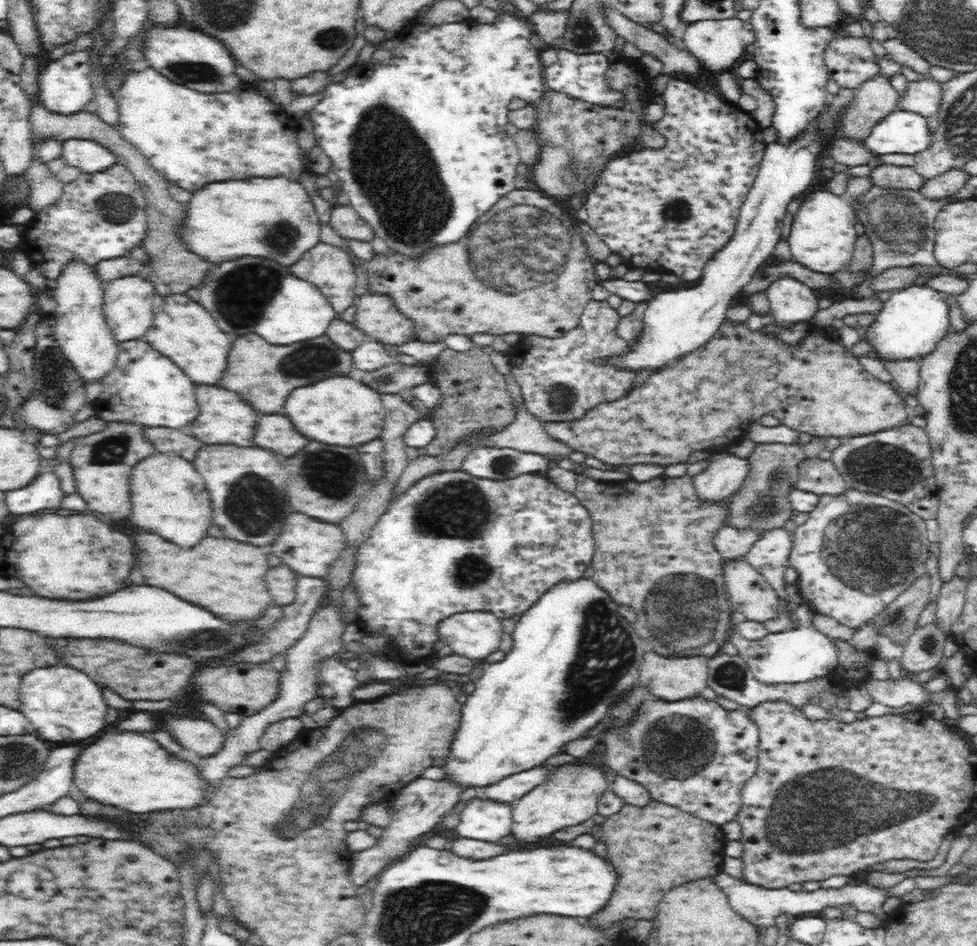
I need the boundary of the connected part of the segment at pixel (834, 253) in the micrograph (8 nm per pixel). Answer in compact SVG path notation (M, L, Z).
M816 192L798 208L787 243L791 261L800 267L818 274L834 275L843 272L853 260L854 248L859 239L856 233L856 219L848 200L830 192Z

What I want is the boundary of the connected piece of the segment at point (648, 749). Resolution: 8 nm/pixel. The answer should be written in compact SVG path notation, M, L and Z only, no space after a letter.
M698 696L690 698L690 700L680 700L680 702L668 702L660 699L656 702L648 702L643 704L642 715L636 720L631 730L624 736L608 737L608 765L617 774L625 776L628 780L632 780L641 784L648 792L649 798L657 800L661 803L672 805L679 808L682 812L689 812L696 815L712 824L723 825L726 822L735 820L738 811L743 804L742 789L745 782L756 772L757 769L757 750L758 750L758 735L757 729L748 720L748 717L743 712L727 711L716 701L708 701Z

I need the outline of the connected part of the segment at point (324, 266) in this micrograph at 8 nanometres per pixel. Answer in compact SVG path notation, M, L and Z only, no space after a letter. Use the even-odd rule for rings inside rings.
M320 242L314 248L310 248L292 268L290 268L292 276L305 280L313 284L326 297L330 306L335 310L336 314L344 314L348 308L352 308L356 304L358 294L356 294L356 273L354 273L354 265L352 257L348 255L342 248L332 246L332 244L324 244Z

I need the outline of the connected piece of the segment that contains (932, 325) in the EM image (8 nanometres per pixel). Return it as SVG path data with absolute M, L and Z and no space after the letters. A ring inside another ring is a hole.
M914 285L896 290L884 296L883 307L876 314L874 328L865 335L874 346L874 354L882 353L896 360L912 359L934 352L935 345L942 342L952 326L952 308L946 298L930 285Z

